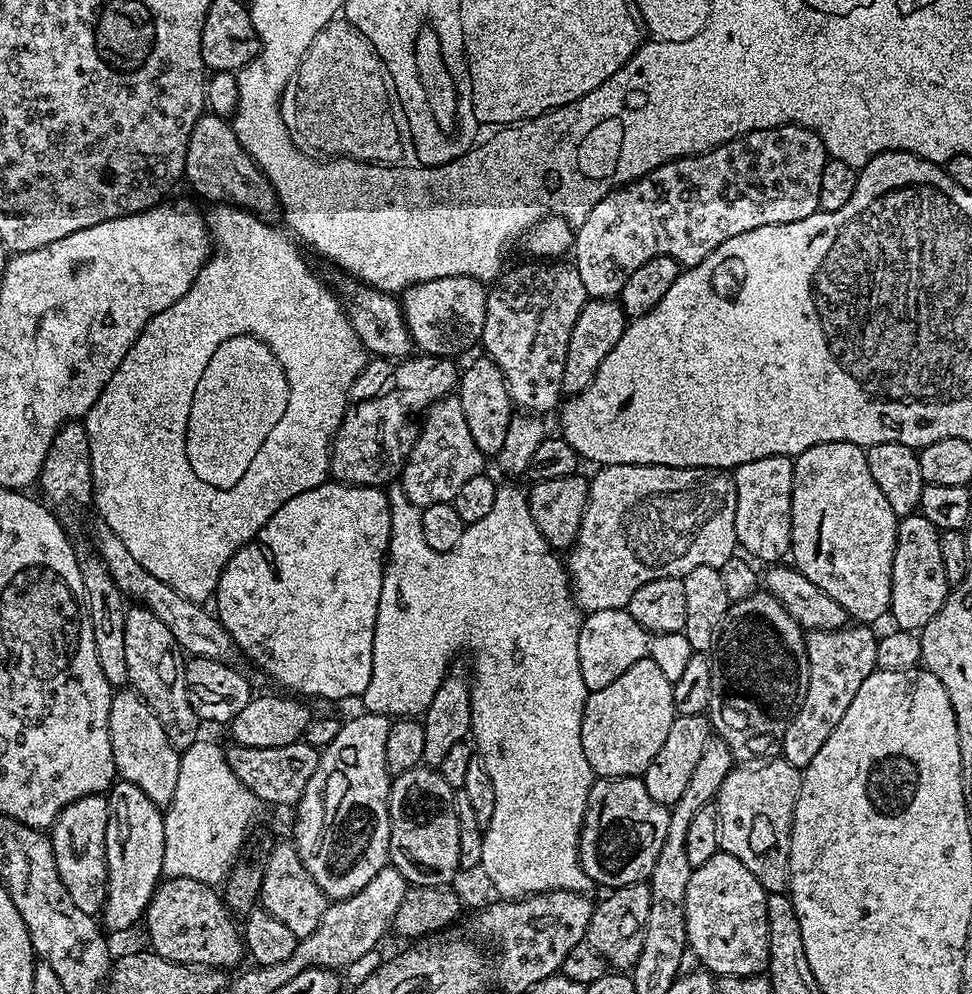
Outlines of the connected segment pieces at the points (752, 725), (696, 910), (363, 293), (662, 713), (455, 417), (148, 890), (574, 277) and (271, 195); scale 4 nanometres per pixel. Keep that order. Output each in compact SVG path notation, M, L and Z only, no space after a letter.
M758 590L753 596L729 603L711 657L710 702L706 715L713 733L721 736L726 746L730 746L733 761L767 762L781 755L780 747L786 738L788 724L806 698L808 655L805 635L805 629L797 620L790 618L782 602L766 590Z
M717 850L714 858L692 869L684 903L688 946L713 977L758 976L767 969L768 897L758 878L729 852Z
M344 278L340 288L338 287L338 296L350 326L354 326L354 334L358 334L365 352L393 362L407 360L413 355L414 345L410 330L404 321L404 309L393 293L379 292L377 288L361 284L355 278Z
M632 660L621 676L609 679L602 690L588 693L588 701L582 714L582 750L586 750L586 762L600 778L614 776L643 777L646 766L654 762L670 722L674 722L674 694L672 681L662 674L658 662Z
M449 394L431 404L424 413L420 433L416 435L398 484L406 498L421 510L435 504L450 504L467 480L485 471L484 464L486 458L474 446L474 438L470 438L470 426L466 426L459 395Z
M117 779L106 793L106 866L108 896L102 909L102 924L109 933L124 932L131 924L139 925L148 904L164 876L164 812L161 805L150 802L138 786Z
M528 263L532 264L520 264L517 268L509 267L501 271L487 289L486 322L482 326L480 344L484 348L483 355L493 360L498 370L502 370L513 405L528 414L545 414L561 403L562 370L566 370L566 346L570 346L570 330L574 330L574 322L578 322L578 314L590 297L586 286L582 286L582 277L575 263Z
M205 114L194 122L194 130L190 130L190 142L186 142L186 162L184 163L183 179L188 180L188 184L200 196L212 200L216 204L231 204L237 208L246 208L250 212L256 213L261 218L271 217L272 211L277 211L278 201L276 191L272 189L272 184L268 181L251 154L244 149L242 142L234 134L231 123L223 116L215 114Z

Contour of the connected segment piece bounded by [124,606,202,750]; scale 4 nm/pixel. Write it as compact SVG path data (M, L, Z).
M132 606L124 613L126 618L126 670L128 684L154 710L158 722L162 722L162 730L170 738L170 742L183 750L194 741L201 739L202 721L199 714L190 706L190 698L186 690L185 653L178 646L174 634L154 618L148 608Z

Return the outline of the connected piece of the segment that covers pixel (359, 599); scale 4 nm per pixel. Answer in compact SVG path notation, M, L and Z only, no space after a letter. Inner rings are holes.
M321 482L316 488L306 490L290 502L286 502L266 522L266 526L254 540L243 544L224 567L222 578L216 587L214 597L215 615L219 616L222 626L232 636L232 641L245 657L249 656L268 676L273 676L280 684L285 684L293 693L301 697L319 698L329 702L344 700L347 696L363 697L366 686L370 686L370 674L374 662L374 626L378 618L378 598L382 594L382 578L390 542L390 506L388 493L384 488L363 488L357 484Z

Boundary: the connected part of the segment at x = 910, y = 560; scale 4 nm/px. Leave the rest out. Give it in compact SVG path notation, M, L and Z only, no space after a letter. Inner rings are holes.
M925 516L903 517L896 526L896 549L890 594L890 620L902 632L919 633L921 628L942 610L950 585L946 570L942 570L941 529L935 528Z

